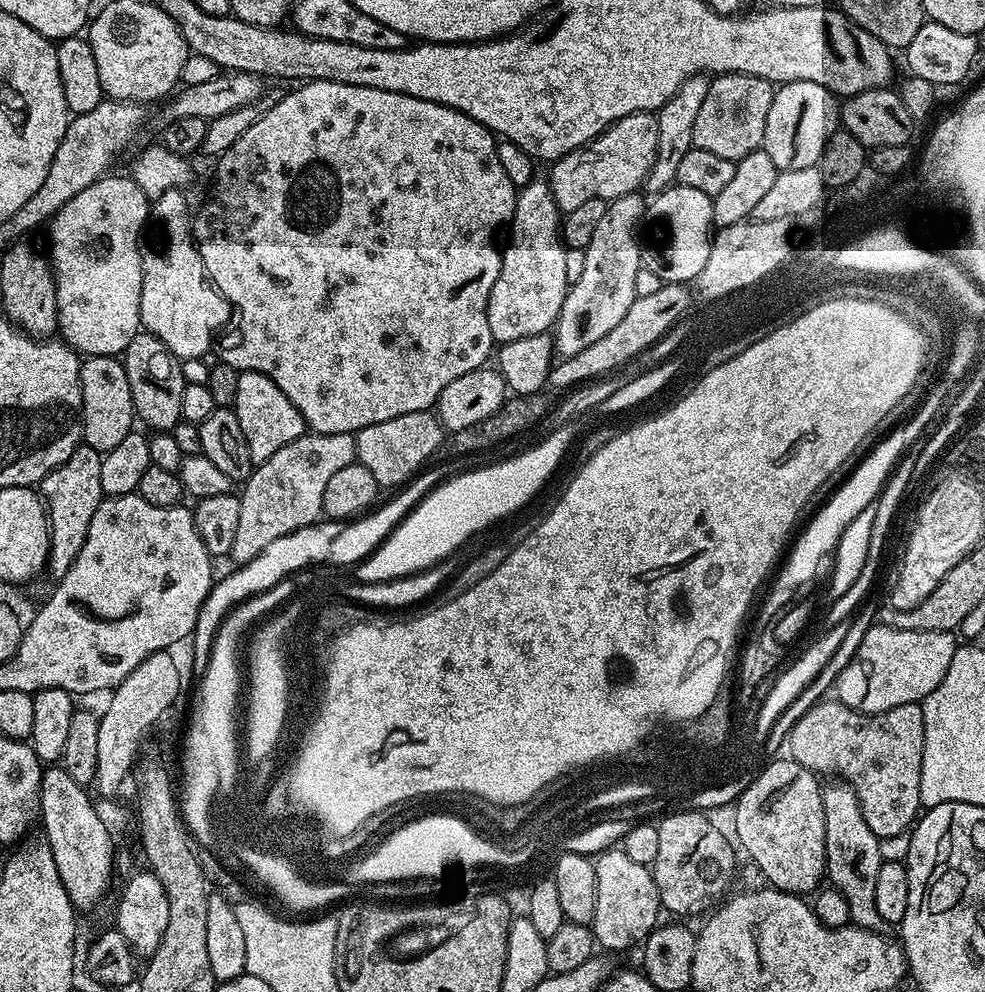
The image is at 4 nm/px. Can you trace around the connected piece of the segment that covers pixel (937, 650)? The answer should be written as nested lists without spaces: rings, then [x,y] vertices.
[[[876,622],[860,640],[856,653],[836,680],[835,699],[859,712],[889,712],[898,706],[920,704],[946,678],[958,640],[953,633],[934,630],[898,630]]]

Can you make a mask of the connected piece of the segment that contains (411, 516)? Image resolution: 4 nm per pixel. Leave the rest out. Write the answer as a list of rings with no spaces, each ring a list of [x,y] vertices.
[[[550,436],[530,448],[531,455],[523,456],[515,463],[504,463],[504,467],[500,468],[493,468],[489,463],[477,472],[464,472],[453,480],[448,478],[437,484],[372,553],[372,562],[366,562],[366,566],[355,565],[355,579],[364,576],[359,582],[361,585],[386,583],[435,569],[437,564],[447,561],[447,556],[459,544],[466,543],[475,532],[482,531],[487,524],[522,507],[531,496],[539,492],[567,455],[567,446],[556,436]]]

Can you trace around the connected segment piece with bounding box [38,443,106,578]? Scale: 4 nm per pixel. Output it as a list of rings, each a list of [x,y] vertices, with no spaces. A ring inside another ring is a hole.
[[[81,443],[79,448],[62,462],[46,478],[40,481],[38,491],[48,509],[48,563],[47,571],[53,572],[56,578],[66,574],[90,534],[90,521],[94,519],[94,510],[105,500],[102,490],[101,453],[94,451],[89,444]]]

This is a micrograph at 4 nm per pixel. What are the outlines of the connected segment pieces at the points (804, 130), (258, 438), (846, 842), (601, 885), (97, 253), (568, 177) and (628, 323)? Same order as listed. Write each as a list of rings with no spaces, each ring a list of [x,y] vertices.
[[[790,82],[773,91],[762,151],[770,154],[777,170],[806,170],[820,163],[826,142],[838,128],[838,100],[818,82]]]
[[[241,372],[238,376],[237,396],[234,411],[238,418],[238,426],[242,426],[242,434],[246,434],[246,446],[250,446],[250,458],[253,465],[266,462],[270,454],[282,450],[299,436],[305,435],[306,425],[302,414],[298,414],[298,406],[266,378],[266,374],[257,372]]]
[[[828,782],[823,785],[822,810],[826,814],[826,880],[846,897],[850,906],[850,918],[857,928],[883,933],[886,925],[882,914],[878,914],[875,890],[878,883],[878,870],[884,865],[880,853],[881,837],[866,826],[858,802],[858,794],[843,782]]]
[[[620,846],[606,849],[595,857],[594,863],[598,874],[598,903],[590,927],[597,945],[601,949],[609,948],[604,949],[609,953],[643,945],[662,920],[658,886],[654,886],[651,867],[632,861]]]
[[[105,174],[82,194],[74,194],[50,221],[52,228],[52,271],[56,274],[59,335],[64,343],[85,357],[119,357],[130,346],[130,338],[141,331],[140,299],[142,298],[142,233],[148,224],[150,201],[131,175]]]
[[[635,112],[611,124],[589,144],[575,148],[551,165],[552,173],[546,176],[554,202],[561,213],[568,213],[590,198],[617,200],[636,192],[650,174],[658,154],[658,122],[651,112]]]
[[[664,283],[657,293],[649,294],[647,297],[637,296],[631,303],[630,309],[626,310],[625,317],[606,334],[605,338],[598,338],[598,341],[588,346],[586,350],[565,357],[553,365],[548,375],[547,387],[567,391],[589,381],[591,378],[609,375],[610,371],[636,357],[656,340],[662,336],[664,338],[674,324],[691,309],[691,295],[693,296],[691,289],[685,284]]]

